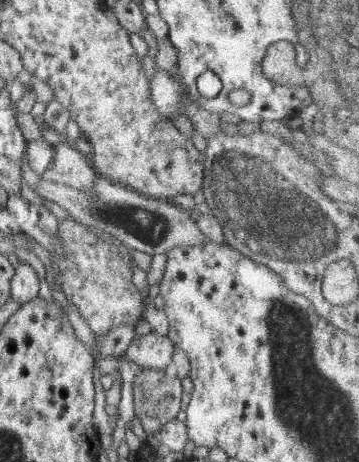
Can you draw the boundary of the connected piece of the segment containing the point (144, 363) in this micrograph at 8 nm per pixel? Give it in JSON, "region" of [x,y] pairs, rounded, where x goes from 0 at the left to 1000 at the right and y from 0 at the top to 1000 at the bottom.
{"region":[[[435,719],[404,727],[379,725],[359,742],[345,775],[382,788],[390,799],[454,801],[479,786],[490,751],[471,729],[451,729]]]}

